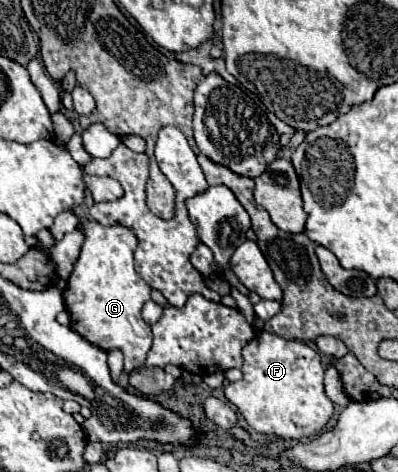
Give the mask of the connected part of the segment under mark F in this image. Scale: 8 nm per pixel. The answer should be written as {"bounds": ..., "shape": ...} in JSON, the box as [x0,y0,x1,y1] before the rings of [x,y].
{"bounds":[226,331,334,439],"shape":[[[260,331],[242,349],[242,381],[226,383],[226,399],[260,433],[306,439],[324,429],[334,413],[334,403],[324,393],[324,365],[316,349],[304,341],[286,341],[274,333]]]}

